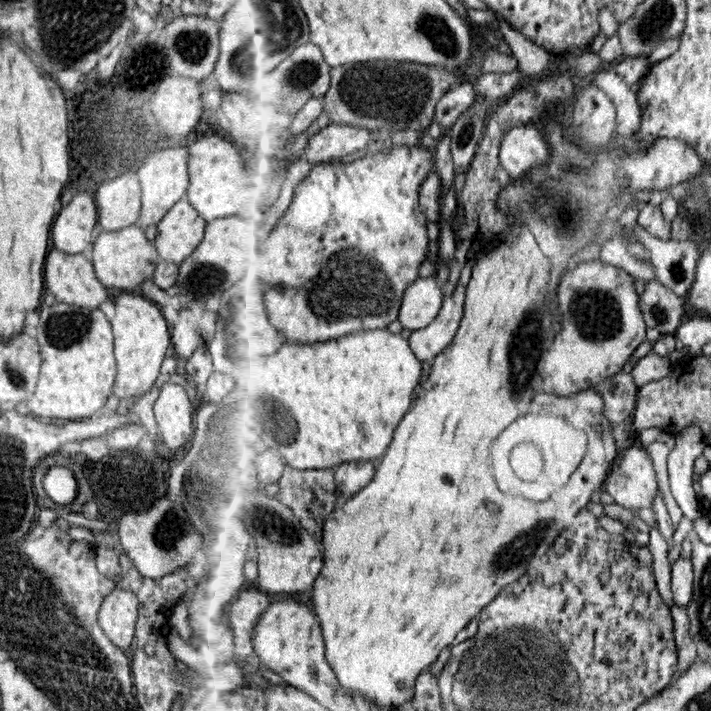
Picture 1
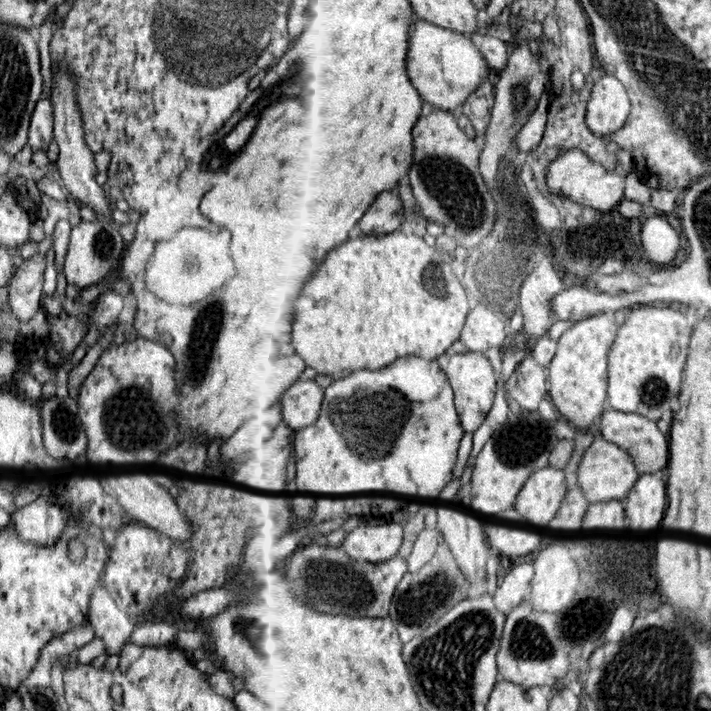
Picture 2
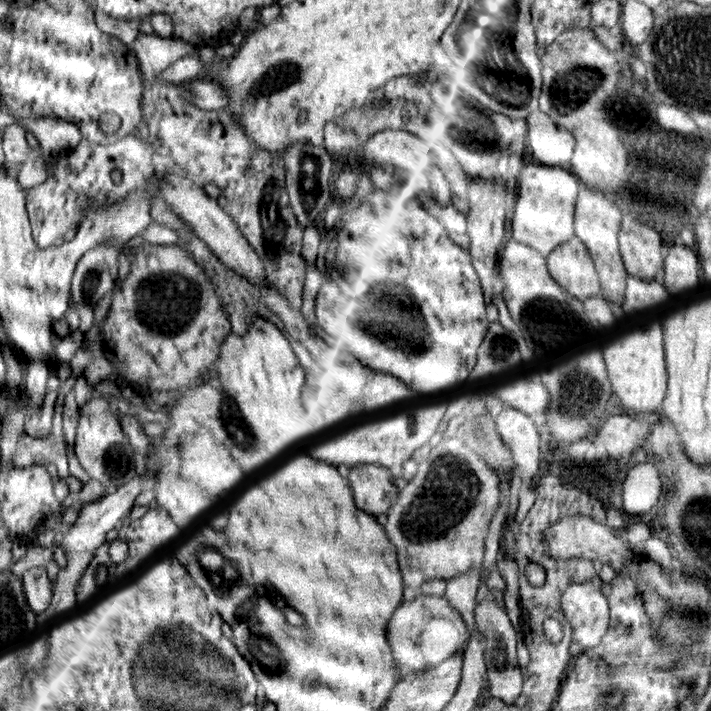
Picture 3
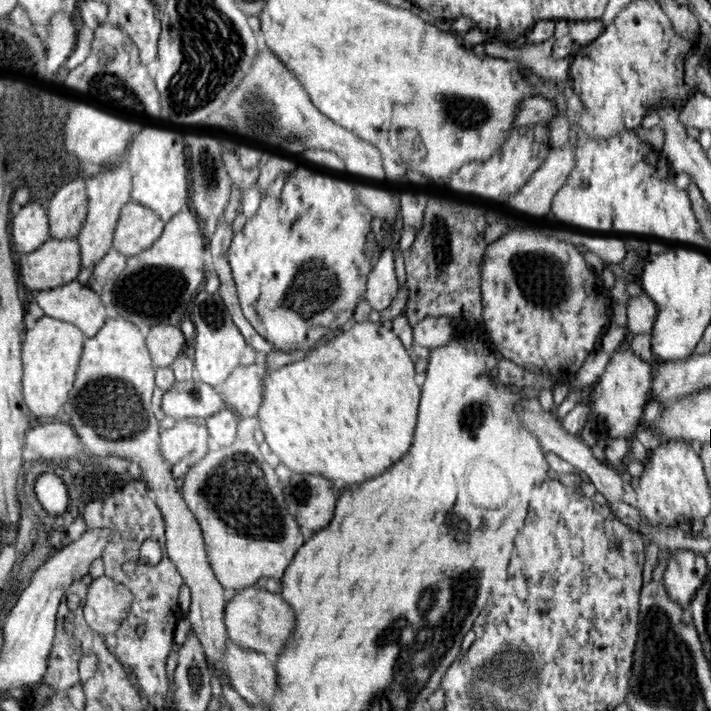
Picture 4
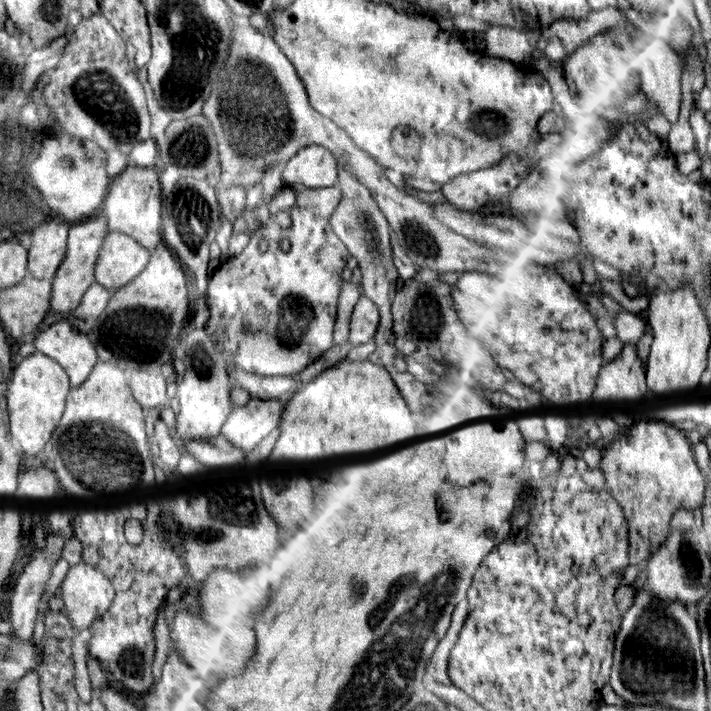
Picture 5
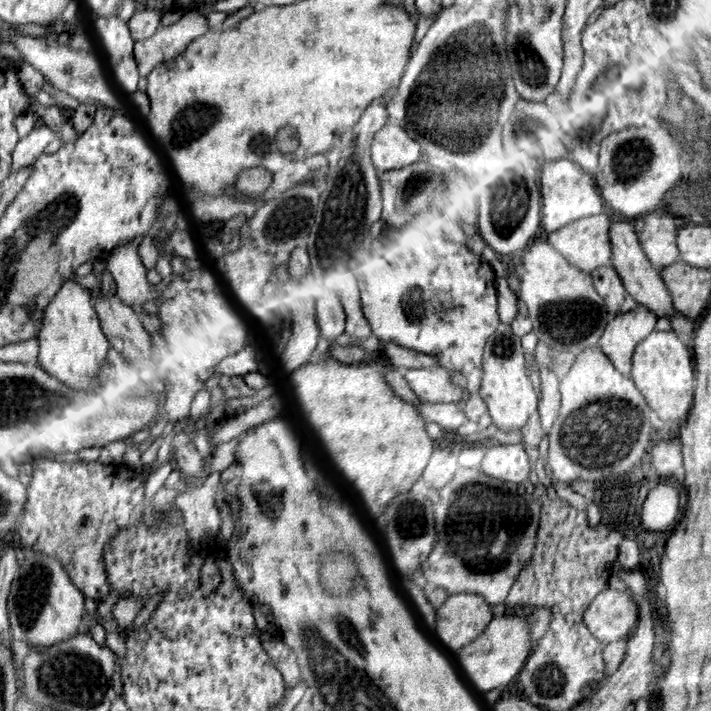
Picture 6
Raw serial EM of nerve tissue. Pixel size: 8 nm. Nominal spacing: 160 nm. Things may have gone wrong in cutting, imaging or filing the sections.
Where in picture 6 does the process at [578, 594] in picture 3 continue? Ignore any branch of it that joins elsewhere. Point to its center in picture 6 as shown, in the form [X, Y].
[611, 617]

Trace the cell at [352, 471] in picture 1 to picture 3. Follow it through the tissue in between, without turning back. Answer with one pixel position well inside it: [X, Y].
[372, 488]

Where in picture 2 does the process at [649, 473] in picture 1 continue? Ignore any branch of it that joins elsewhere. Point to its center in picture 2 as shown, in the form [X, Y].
[95, 249]

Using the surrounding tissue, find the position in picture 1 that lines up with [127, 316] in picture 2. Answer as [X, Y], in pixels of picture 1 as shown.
[583, 405]

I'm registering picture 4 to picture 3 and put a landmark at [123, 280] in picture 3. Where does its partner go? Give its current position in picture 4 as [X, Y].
[599, 261]

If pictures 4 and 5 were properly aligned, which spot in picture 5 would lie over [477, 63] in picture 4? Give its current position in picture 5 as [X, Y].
[476, 70]

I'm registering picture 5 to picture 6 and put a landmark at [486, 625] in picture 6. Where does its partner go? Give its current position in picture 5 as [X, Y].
[192, 602]

